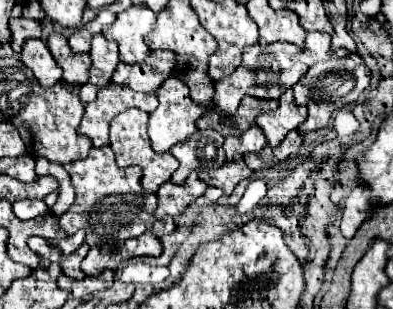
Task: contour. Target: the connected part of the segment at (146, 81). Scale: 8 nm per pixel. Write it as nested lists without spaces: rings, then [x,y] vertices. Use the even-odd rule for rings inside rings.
[[[151,50],[143,63],[119,63],[113,83],[131,87],[133,91],[155,93],[171,71],[175,71],[175,55],[170,50]]]

